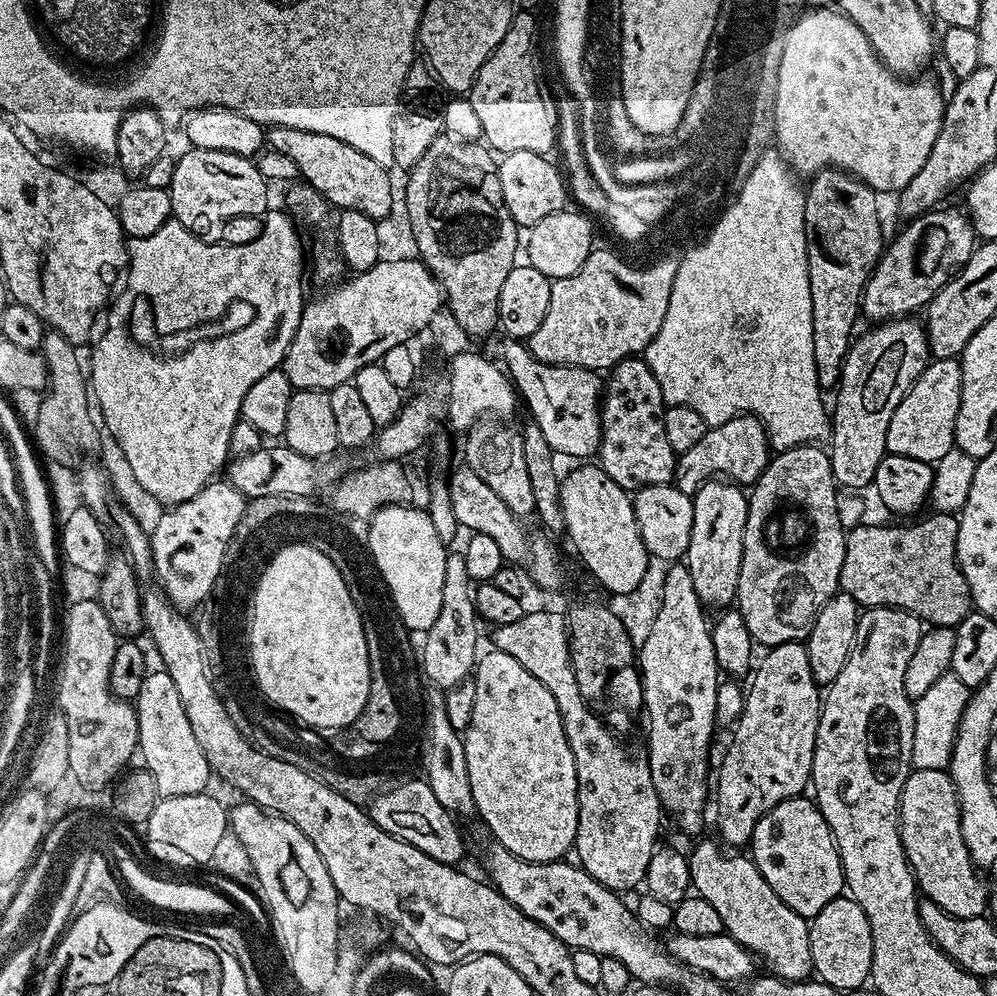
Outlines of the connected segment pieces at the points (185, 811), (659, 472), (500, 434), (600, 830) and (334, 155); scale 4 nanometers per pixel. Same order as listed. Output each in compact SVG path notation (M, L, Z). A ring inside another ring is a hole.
M207 791L198 794L165 796L154 806L153 813L146 823L148 844L156 856L164 860L173 860L176 864L207 865L214 850L225 843L230 832L230 812L220 800L208 796Z
M623 360L612 367L607 376L608 389L602 392L600 414L599 467L610 474L618 486L629 490L673 483L678 454L666 439L662 386L658 386L658 378L654 378L647 360Z
M488 418L483 422L477 422L473 428L469 428L466 433L468 441L464 444L464 456L467 467L474 470L474 474L478 474L478 478L482 478L482 482L486 482L486 486L490 486L490 490L494 490L494 494L498 494L498 498L502 498L502 502L506 502L506 506L510 506L510 510L514 515L521 518L531 517L535 513L534 506L534 490L530 486L530 474L526 470L526 457L522 455L522 435L512 428L507 428L507 423L497 422L495 419Z
M525 611L518 622L493 631L495 651L518 658L558 702L566 742L574 754L578 778L578 830L575 845L578 848L580 867L595 880L602 882L611 892L627 894L631 888L640 888L644 882L646 866L650 866L652 853L658 847L662 809L654 778L648 769L647 759L632 764L626 749L620 745L621 737L613 732L589 708L578 690L574 678L572 659L568 649L568 626L563 615L556 612Z
M286 126L268 128L266 140L271 148L292 159L300 171L300 180L314 186L333 209L358 210L375 221L390 214L394 193L389 169L374 162L374 158L366 158L362 150L354 150L354 146L338 142L330 134L310 134L310 130L290 130Z

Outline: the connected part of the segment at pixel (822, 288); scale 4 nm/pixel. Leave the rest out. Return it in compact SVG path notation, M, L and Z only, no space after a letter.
M825 168L809 180L812 181L806 184L804 194L804 229L814 326L814 366L818 370L821 389L832 390L839 385L840 371L844 369L844 360L848 357L848 350L857 331L856 319L859 321L862 316L864 285L868 283L868 278L876 267L876 261L880 259L882 235L878 204L875 202L877 192L869 184L848 172L841 172L839 168Z

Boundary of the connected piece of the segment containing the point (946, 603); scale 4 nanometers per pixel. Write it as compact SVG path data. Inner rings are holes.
M933 511L932 516L925 518L921 524L912 524L909 528L883 528L880 524L861 523L859 528L853 528L847 533L844 541L844 561L842 562L842 574L840 575L840 588L846 594L850 594L850 598L854 598L854 602L864 608L901 608L904 612L912 612L915 616L920 617L925 625L935 626L937 628L955 628L957 624L962 622L962 618L966 618L974 610L972 603L972 594L970 586L966 582L966 578L960 569L960 563L956 560L956 543L958 542L958 519L951 512Z

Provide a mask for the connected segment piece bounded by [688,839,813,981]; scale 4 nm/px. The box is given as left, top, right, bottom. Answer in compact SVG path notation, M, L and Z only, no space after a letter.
M701 839L688 856L695 895L706 898L722 917L724 931L750 950L761 965L779 980L806 980L813 975L810 958L809 921L799 916L762 878L758 866L747 855L731 856L715 839Z

